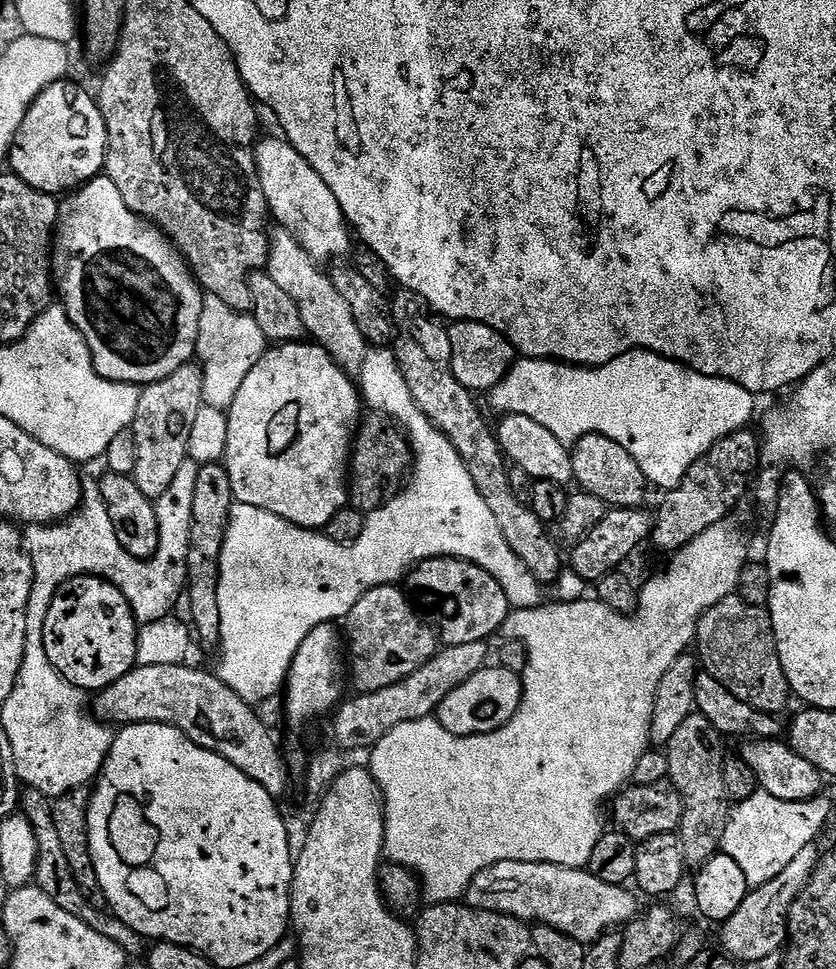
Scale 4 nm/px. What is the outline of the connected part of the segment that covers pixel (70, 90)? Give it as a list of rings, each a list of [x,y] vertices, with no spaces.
[[[65,78],[46,86],[42,94],[28,108],[26,118],[22,118],[22,124],[18,134],[12,139],[10,149],[10,168],[19,180],[34,186],[39,192],[64,194],[69,190],[75,190],[81,184],[87,184],[94,177],[104,172],[104,159],[108,149],[108,131],[106,122],[102,118],[97,97],[92,96],[84,88],[71,84],[71,79]]]

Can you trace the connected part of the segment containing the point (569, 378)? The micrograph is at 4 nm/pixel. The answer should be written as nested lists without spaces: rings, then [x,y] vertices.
[[[637,350],[614,358],[609,364],[577,366],[558,360],[530,360],[520,358],[513,363],[503,377],[490,390],[492,404],[500,414],[522,414],[534,418],[558,442],[577,444],[586,434],[602,434],[614,438],[618,446],[626,446],[642,466],[649,485],[656,486],[673,472],[681,478],[694,462],[702,458],[715,443],[727,436],[736,436],[752,420],[756,412],[757,397],[742,386],[717,376],[696,372],[676,360],[668,360],[656,352]]]

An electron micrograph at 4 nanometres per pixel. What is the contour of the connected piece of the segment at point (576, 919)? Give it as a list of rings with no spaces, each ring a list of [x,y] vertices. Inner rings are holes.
[[[498,862],[482,870],[482,874],[478,874],[474,882],[470,882],[462,900],[469,908],[517,916],[520,920],[531,922],[533,925],[554,926],[554,930],[588,946],[607,932],[627,926],[637,918],[636,900],[627,892],[628,890],[627,887],[618,884],[602,882],[594,878],[591,872],[578,868],[567,868],[557,864],[539,864],[538,862]]]

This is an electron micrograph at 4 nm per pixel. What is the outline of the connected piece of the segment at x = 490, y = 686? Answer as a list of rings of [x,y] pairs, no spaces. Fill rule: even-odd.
[[[485,666],[478,670],[478,674],[462,682],[458,690],[450,690],[450,694],[446,694],[438,709],[438,719],[442,726],[446,726],[446,730],[450,730],[450,734],[481,736],[487,732],[497,732],[514,718],[523,698],[521,675],[501,666],[492,667]]]

